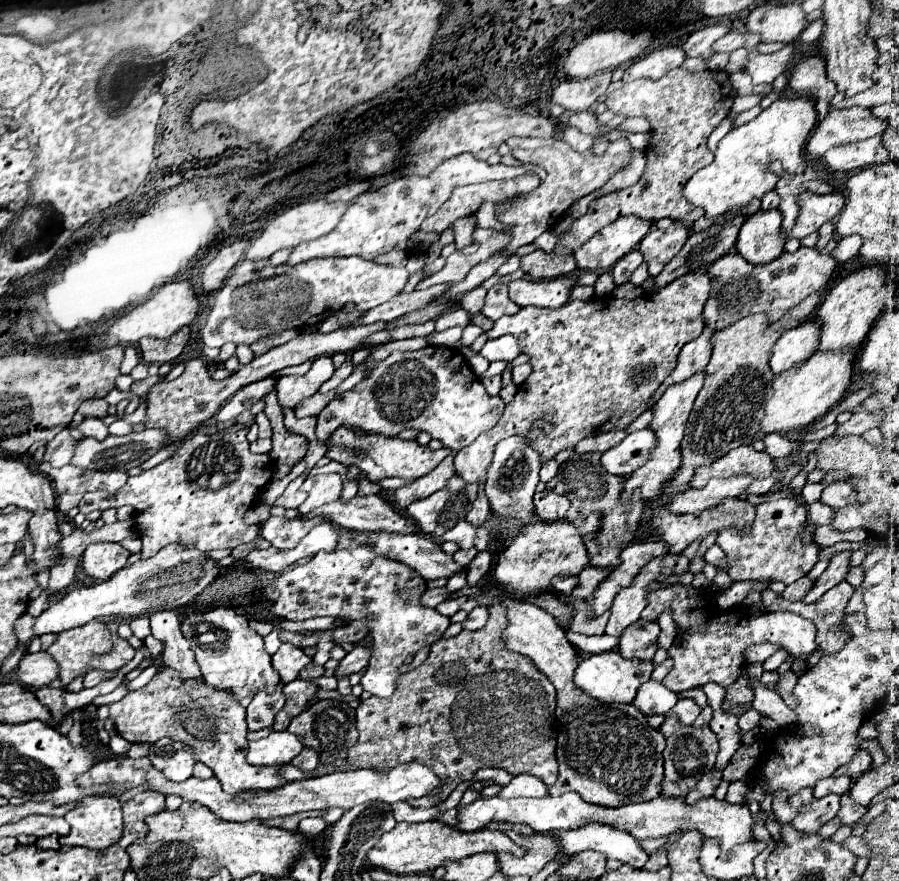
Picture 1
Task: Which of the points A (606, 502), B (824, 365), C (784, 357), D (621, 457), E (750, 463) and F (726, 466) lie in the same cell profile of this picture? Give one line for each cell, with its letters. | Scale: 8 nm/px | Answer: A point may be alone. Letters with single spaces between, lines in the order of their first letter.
A
B
C
D
E F

